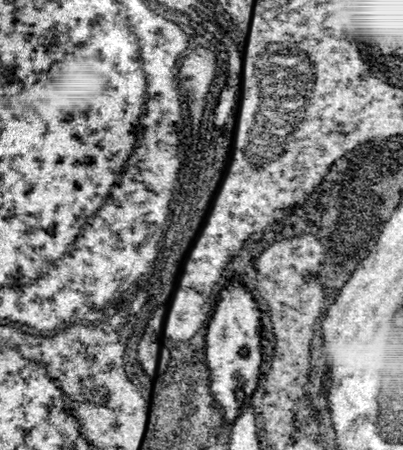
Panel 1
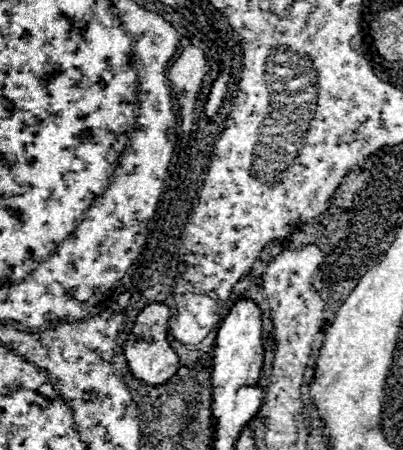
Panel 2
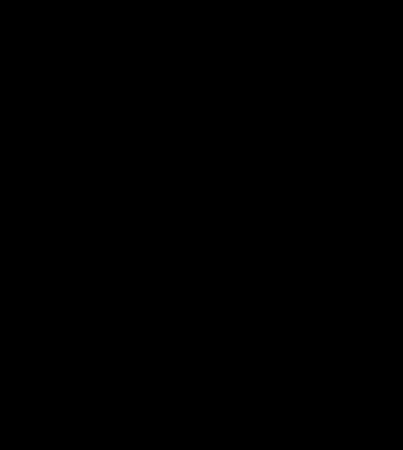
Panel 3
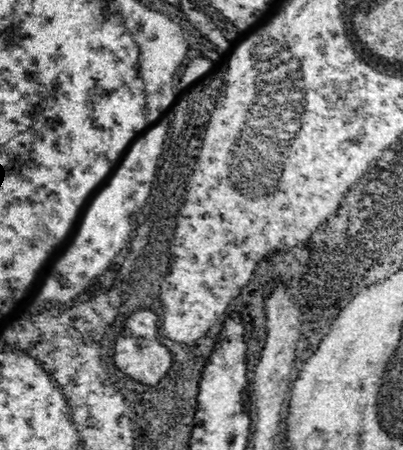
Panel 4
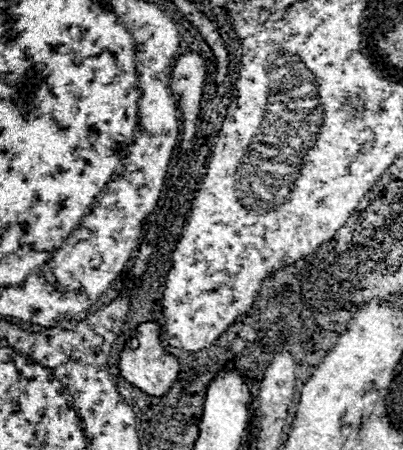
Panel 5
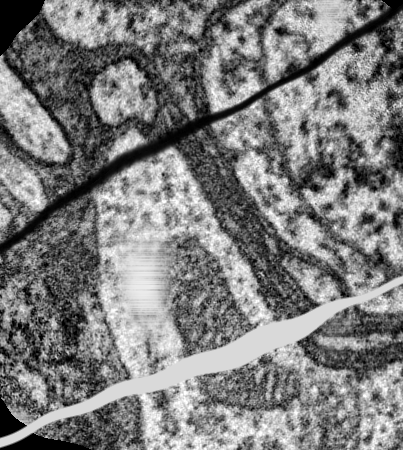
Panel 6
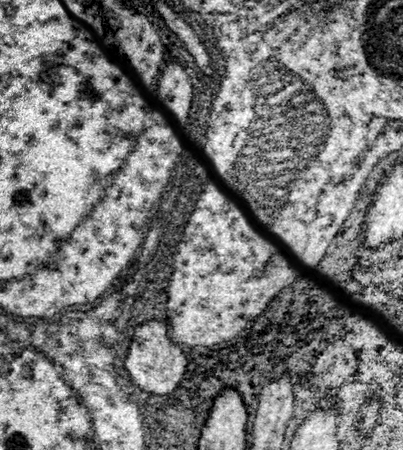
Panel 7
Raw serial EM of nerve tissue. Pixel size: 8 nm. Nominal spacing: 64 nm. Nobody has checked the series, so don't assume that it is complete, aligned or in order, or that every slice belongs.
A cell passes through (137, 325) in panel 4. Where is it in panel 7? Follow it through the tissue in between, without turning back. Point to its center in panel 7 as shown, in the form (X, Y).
(154, 363)

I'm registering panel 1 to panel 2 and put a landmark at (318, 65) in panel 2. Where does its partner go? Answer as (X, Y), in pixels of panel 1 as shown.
(311, 63)

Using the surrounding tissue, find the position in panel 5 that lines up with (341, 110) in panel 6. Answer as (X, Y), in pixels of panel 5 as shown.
(41, 155)

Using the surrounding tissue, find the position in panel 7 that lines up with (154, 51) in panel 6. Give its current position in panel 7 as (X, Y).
(107, 347)

